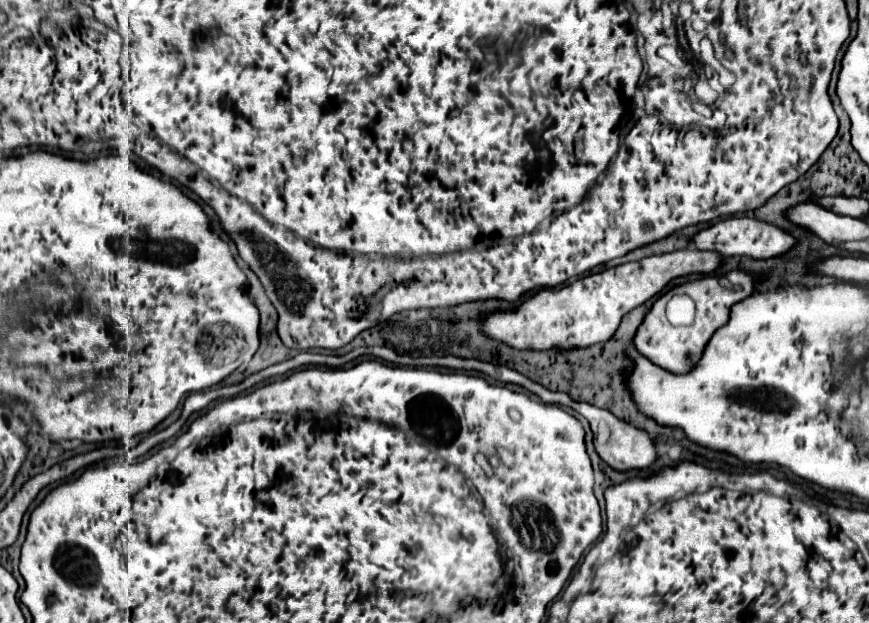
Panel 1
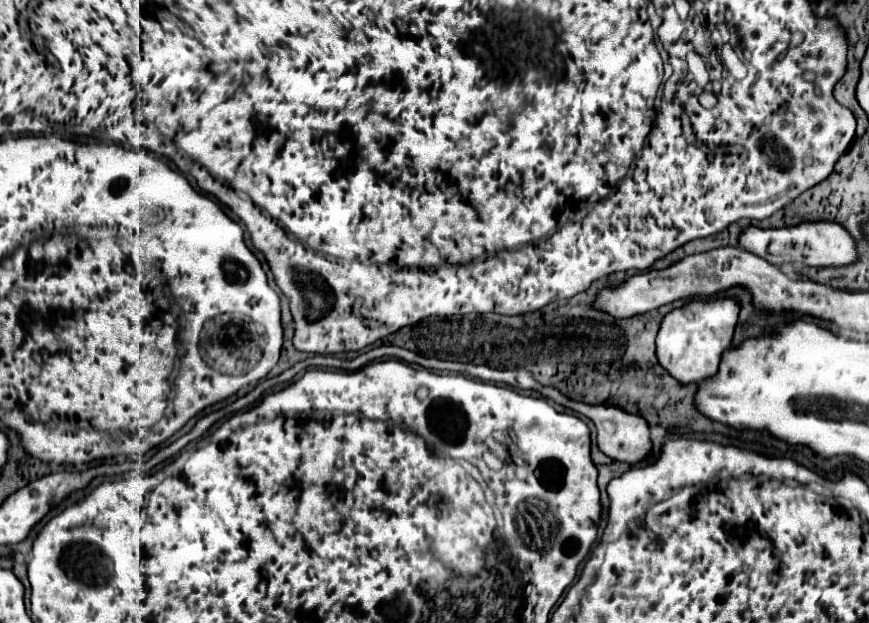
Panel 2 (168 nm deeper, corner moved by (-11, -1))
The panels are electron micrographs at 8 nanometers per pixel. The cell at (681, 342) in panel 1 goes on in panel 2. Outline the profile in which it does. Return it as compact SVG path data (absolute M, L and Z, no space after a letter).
M707 299L707 301L693 301L689 305L693 313L691 319L685 315L675 315L675 309L665 315L659 335L657 335L657 359L661 367L669 371L679 383L697 383L709 379L717 373L723 353L729 349L733 331L737 325L739 305L735 299Z

